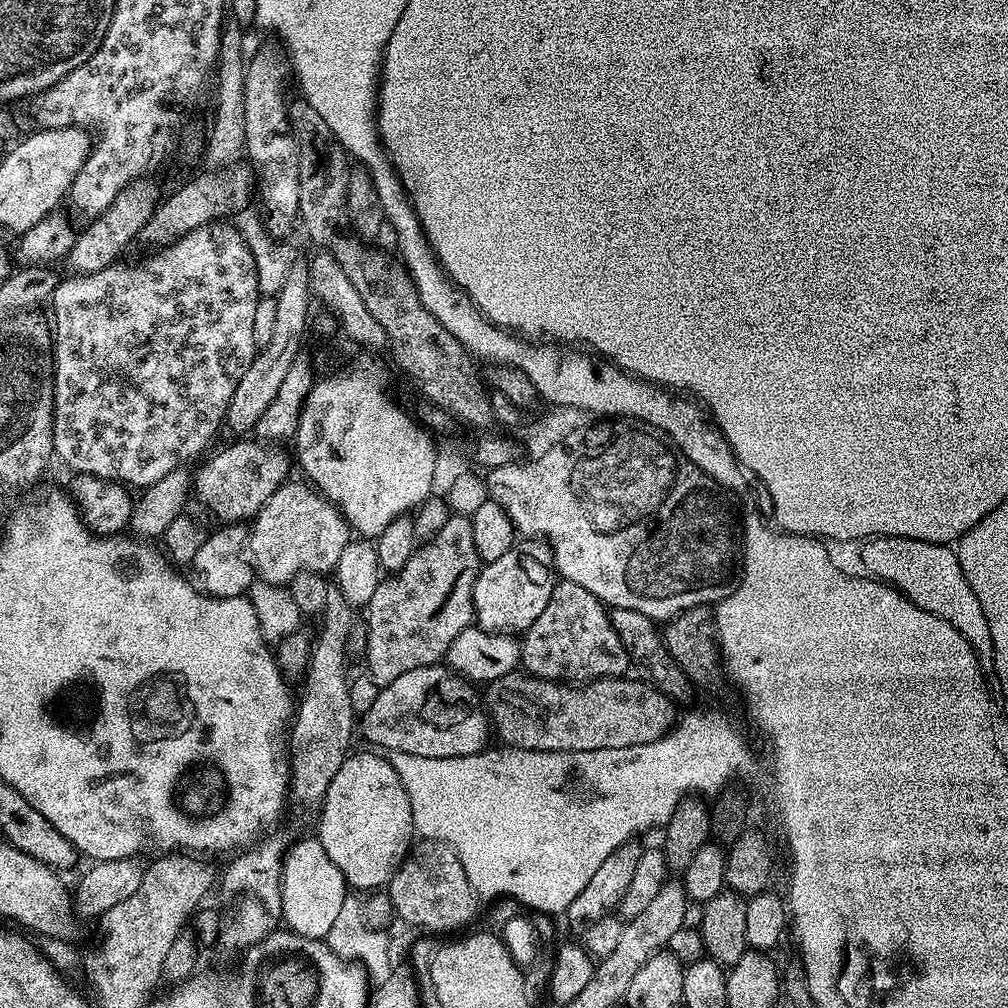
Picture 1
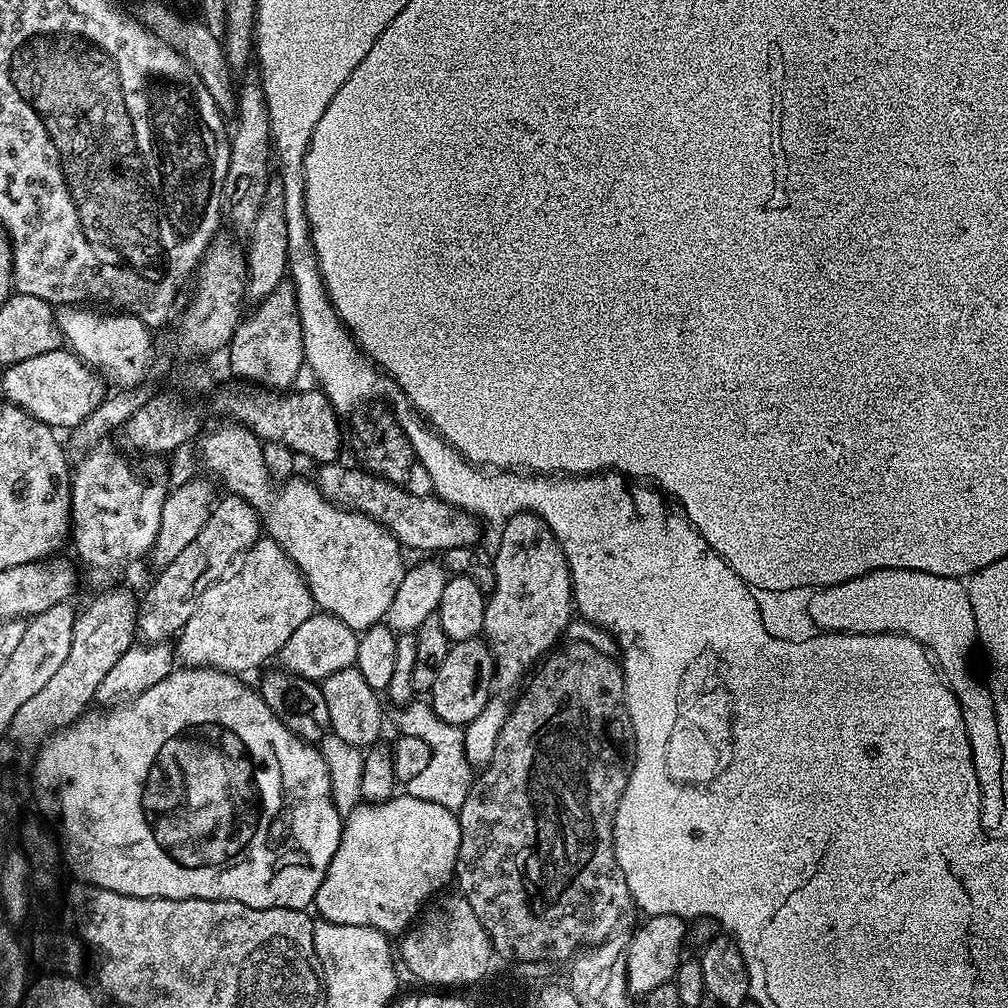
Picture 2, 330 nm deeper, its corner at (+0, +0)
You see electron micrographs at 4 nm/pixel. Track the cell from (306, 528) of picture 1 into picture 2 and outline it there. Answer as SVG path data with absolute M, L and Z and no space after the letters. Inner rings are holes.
M269 536L261 537L259 540L249 548L246 553L241 557L236 570L229 571L227 575L219 580L215 580L211 586L208 587L202 594L202 598L198 598L198 606L194 606L194 614L190 614L190 618L186 622L186 626L180 629L178 633L178 641L174 644L174 656L181 665L198 668L207 666L210 668L217 668L219 672L231 672L233 674L245 674L260 664L264 663L268 658L272 659L279 655L283 644L286 643L288 638L292 636L292 632L296 632L304 621L314 613L315 604L312 600L312 595L309 594L307 583L304 581L303 576L296 568L296 564L282 550L279 543Z

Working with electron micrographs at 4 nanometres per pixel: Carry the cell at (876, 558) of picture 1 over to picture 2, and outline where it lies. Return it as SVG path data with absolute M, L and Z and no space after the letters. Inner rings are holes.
M879 568L873 572L862 574L858 578L850 578L850 582L843 586L832 586L822 588L819 596L816 596L812 602L811 612L820 624L828 625L829 628L849 628L862 632L871 632L871 634L882 634L883 632L897 632L903 636L909 636L924 645L928 649L933 661L938 665L943 677L947 680L950 687L955 686L956 692L960 692L960 700L964 700L962 708L962 717L968 720L968 732L964 735L970 738L970 754L973 752L1000 752L1000 740L996 740L996 720L992 720L992 692L988 689L987 683L983 679L976 677L976 672L972 669L972 655L978 652L978 637L976 634L976 619L974 610L970 606L967 587L955 576L939 576L938 574L926 574L922 570L902 570L901 568Z

